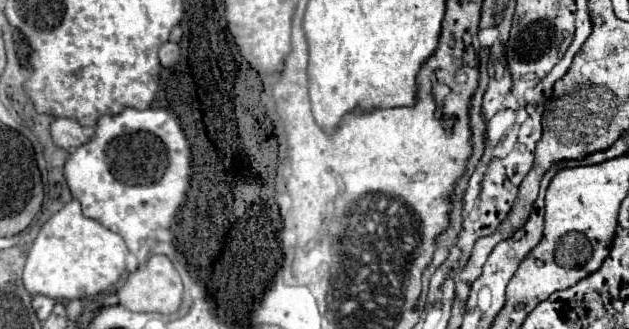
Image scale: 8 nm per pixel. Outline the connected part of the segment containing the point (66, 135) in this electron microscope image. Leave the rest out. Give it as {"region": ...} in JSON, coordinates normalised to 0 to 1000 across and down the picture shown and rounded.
{"region":[[[110,359],[84,365],[81,407],[84,407],[87,438],[103,456],[119,456],[122,444],[132,444],[135,432],[141,432],[145,419],[138,389],[132,389],[122,365],[110,365]]]}

